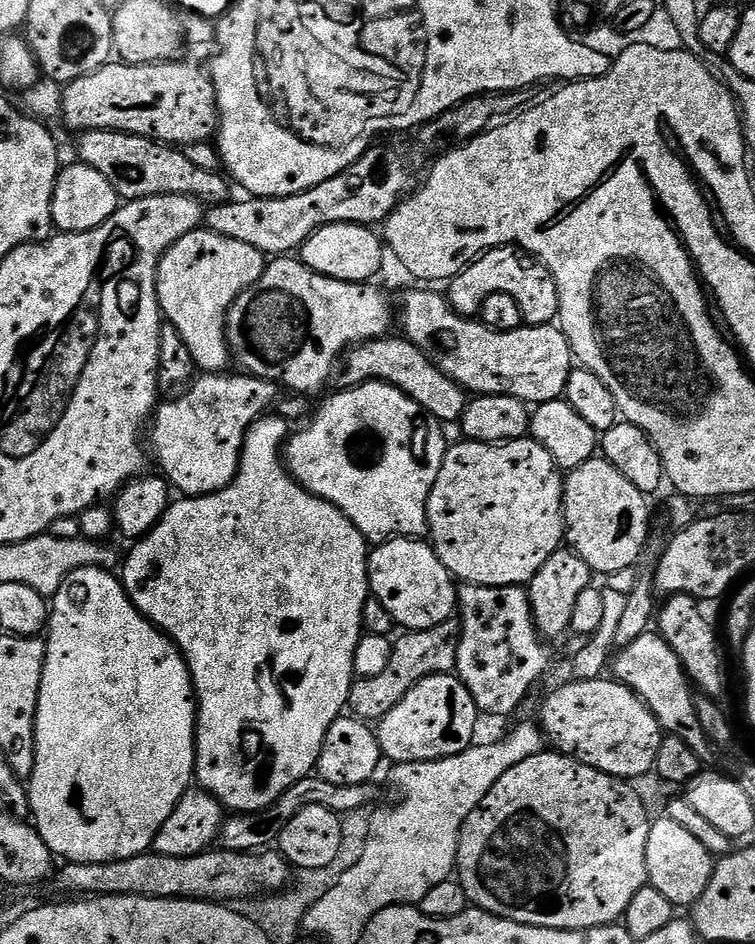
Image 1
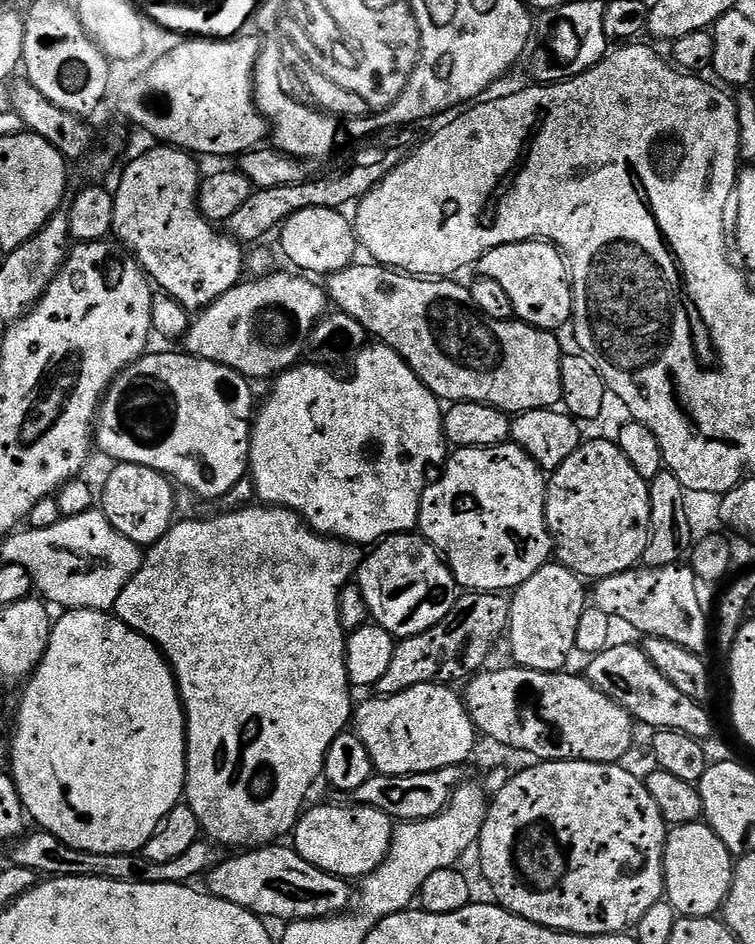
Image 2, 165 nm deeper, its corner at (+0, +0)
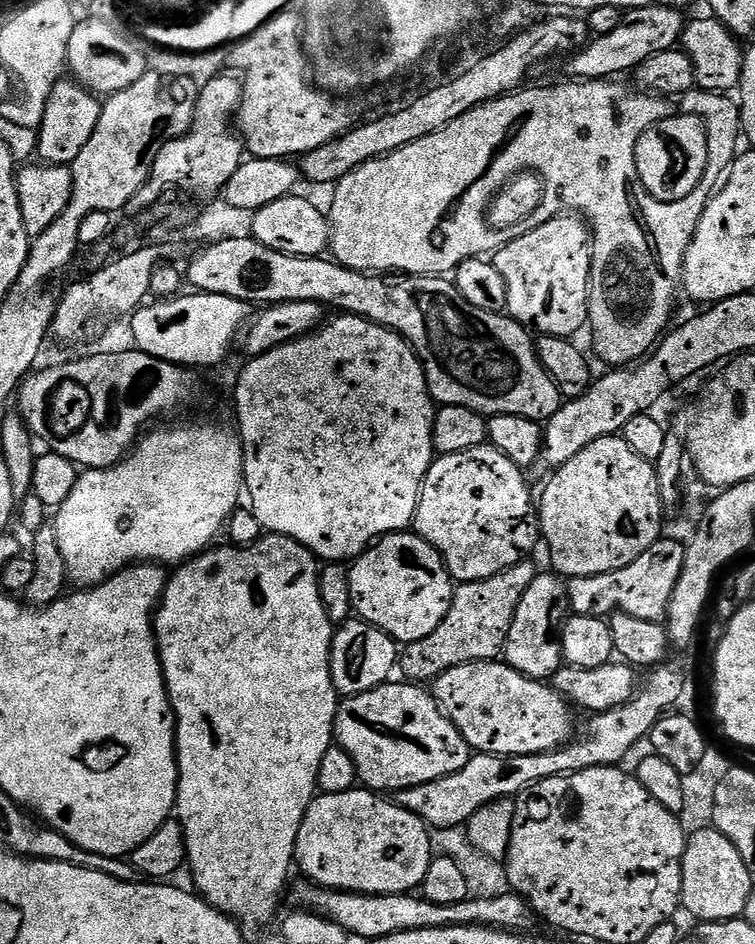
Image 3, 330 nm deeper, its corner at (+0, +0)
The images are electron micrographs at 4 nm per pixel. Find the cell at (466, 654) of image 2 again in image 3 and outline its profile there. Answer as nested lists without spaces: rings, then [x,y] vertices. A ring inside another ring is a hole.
[[[525,558],[485,580],[461,583],[452,593],[452,605],[438,630],[403,649],[399,671],[404,671],[412,682],[434,682],[446,670],[454,670],[454,666],[495,661],[503,653],[522,594],[530,590],[530,582],[538,575],[538,568],[530,561]]]

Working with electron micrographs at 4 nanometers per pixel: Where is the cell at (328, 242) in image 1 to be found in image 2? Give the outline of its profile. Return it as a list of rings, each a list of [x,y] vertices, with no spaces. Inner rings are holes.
[[[334,208],[298,210],[282,225],[278,232],[280,248],[285,258],[293,264],[293,269],[316,278],[327,278],[354,263],[358,253],[356,229],[353,221],[349,217],[347,220],[344,215],[343,211]]]

